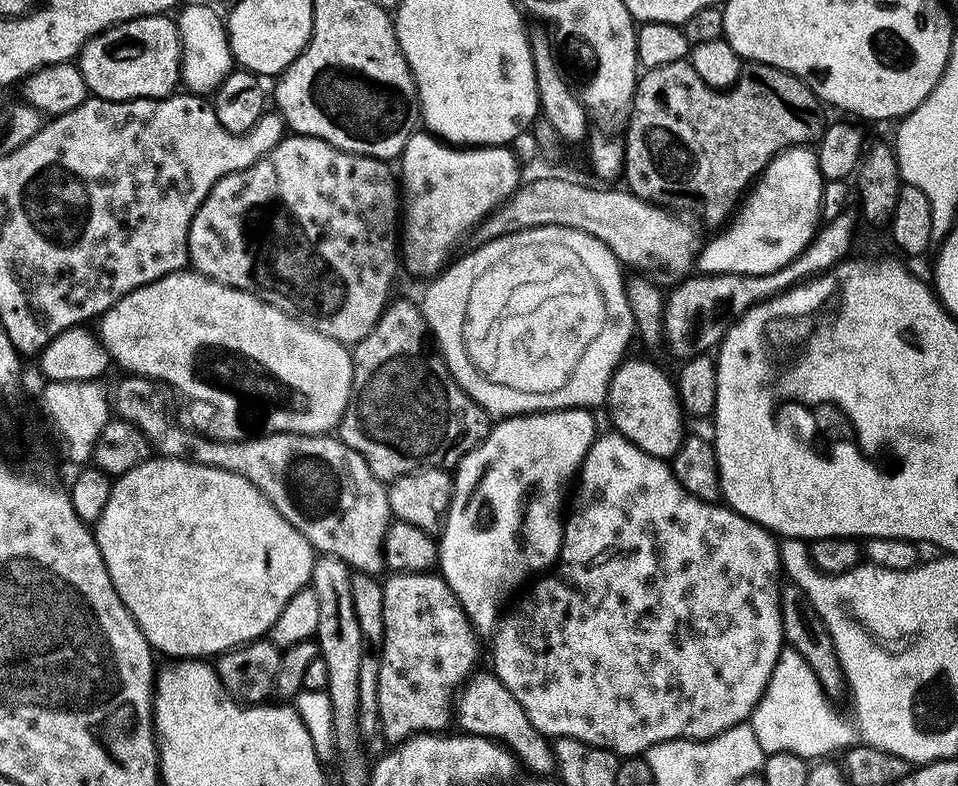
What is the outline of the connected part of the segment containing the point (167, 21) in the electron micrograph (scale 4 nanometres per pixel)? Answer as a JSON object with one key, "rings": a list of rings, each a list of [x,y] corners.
{"rings":[[[171,15],[139,16],[84,43],[78,57],[89,93],[98,100],[157,100],[173,95],[181,83],[179,26]]]}

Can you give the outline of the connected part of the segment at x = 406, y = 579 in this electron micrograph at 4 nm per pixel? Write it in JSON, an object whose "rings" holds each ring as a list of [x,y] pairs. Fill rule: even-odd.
{"rings":[[[398,572],[387,577],[383,581],[384,593],[382,594],[382,618],[384,619],[384,642],[378,649],[380,669],[378,670],[378,714],[380,715],[379,731],[384,731],[388,742],[399,742],[408,740],[412,736],[419,736],[421,732],[443,733],[444,728],[454,720],[454,701],[458,693],[464,687],[466,681],[477,671],[476,663],[480,660],[480,640],[475,628],[472,627],[468,616],[462,610],[458,598],[450,590],[450,586],[444,581],[444,577],[431,572]]]}

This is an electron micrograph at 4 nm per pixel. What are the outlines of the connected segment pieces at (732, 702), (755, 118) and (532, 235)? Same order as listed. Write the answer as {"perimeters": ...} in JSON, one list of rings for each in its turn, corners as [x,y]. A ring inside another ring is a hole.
{"perimeters":[[[[608,430],[608,433],[597,435],[593,440],[584,460],[580,463],[580,470],[576,484],[576,497],[572,500],[572,513],[566,516],[562,524],[562,535],[560,538],[560,551],[555,557],[556,569],[549,576],[544,576],[520,601],[516,604],[513,612],[505,611],[501,615],[495,629],[492,640],[492,660],[496,663],[494,667],[495,676],[501,680],[514,694],[514,698],[521,703],[522,709],[526,712],[533,726],[536,727],[543,736],[547,738],[557,738],[565,736],[570,739],[578,739],[583,743],[592,744],[595,747],[607,748],[617,754],[644,754],[648,749],[656,744],[661,744],[667,740],[711,740],[713,736],[722,734],[730,730],[736,724],[743,724],[751,717],[752,711],[756,708],[756,703],[762,698],[766,686],[772,677],[772,671],[776,663],[780,661],[780,654],[786,647],[783,634],[782,614],[780,613],[780,592],[782,587],[782,569],[780,566],[780,546],[777,537],[771,531],[760,524],[746,519],[742,514],[736,513],[734,509],[725,506],[720,502],[709,502],[699,500],[696,496],[691,496],[688,491],[678,482],[678,478],[671,470],[669,461],[659,456],[646,454],[634,442],[630,442],[626,437],[620,435],[615,430]]],[[[687,59],[644,68],[632,96],[632,110],[626,125],[628,134],[622,138],[623,183],[627,191],[660,208],[691,214],[697,221],[705,220],[708,224],[723,225],[779,152],[819,141],[826,127],[823,110],[820,97],[806,81],[778,66],[745,63],[735,84],[723,90],[706,86]]],[[[554,227],[531,228],[491,240],[473,247],[471,249],[473,252],[466,253],[461,260],[453,259],[443,271],[427,281],[428,289],[424,292],[424,300],[422,299],[424,321],[427,322],[444,359],[450,362],[452,376],[458,383],[462,385],[469,383],[468,360],[492,383],[484,384],[477,392],[474,392],[474,396],[480,399],[481,406],[485,408],[481,409],[489,417],[507,418],[533,412],[557,412],[563,408],[592,410],[595,409],[595,404],[603,405],[608,398],[608,383],[611,382],[612,376],[625,359],[624,351],[628,348],[628,339],[633,339],[635,335],[635,324],[625,288],[626,276],[620,273],[622,271],[620,261],[607,246],[596,246],[592,242],[592,236],[588,240],[584,238],[584,260],[581,260],[579,253],[573,252],[571,248],[563,244],[563,241],[555,240],[554,232]]]]}

